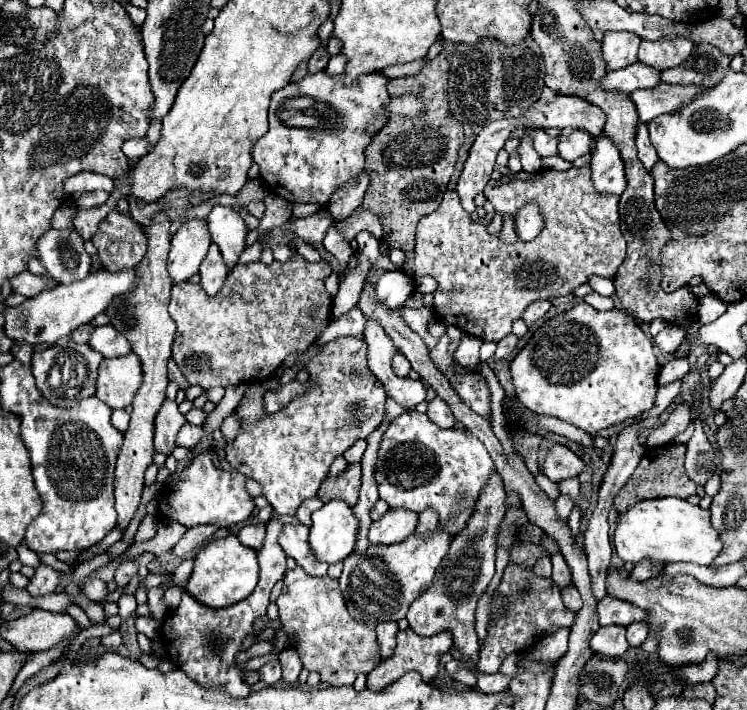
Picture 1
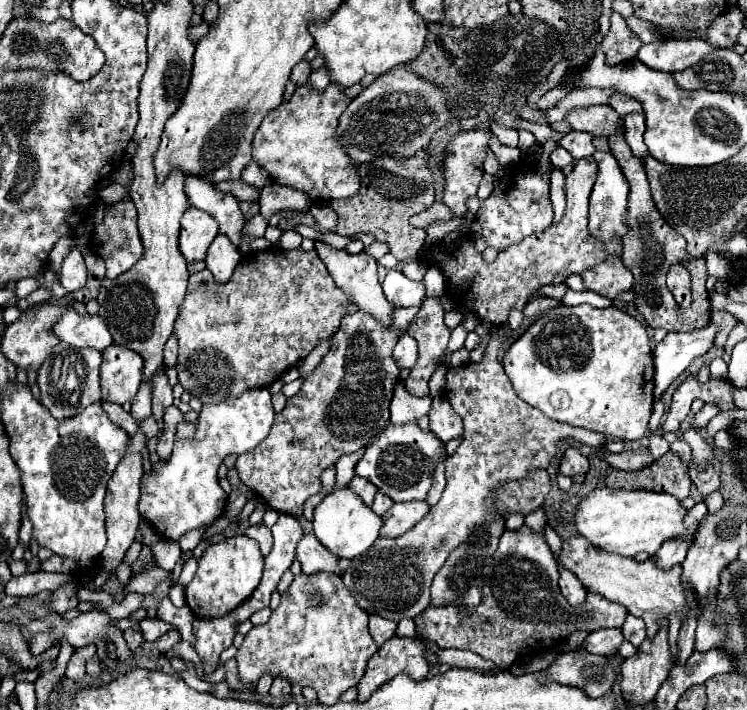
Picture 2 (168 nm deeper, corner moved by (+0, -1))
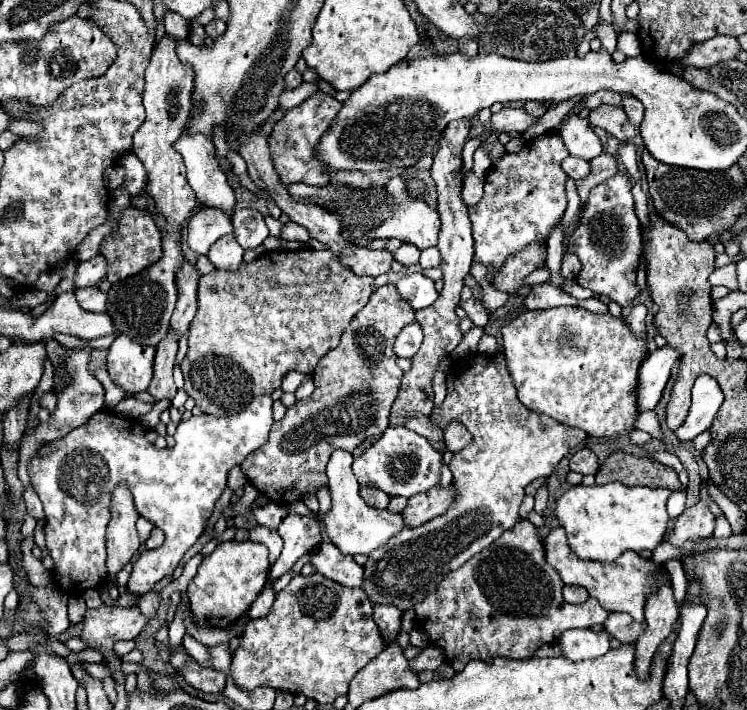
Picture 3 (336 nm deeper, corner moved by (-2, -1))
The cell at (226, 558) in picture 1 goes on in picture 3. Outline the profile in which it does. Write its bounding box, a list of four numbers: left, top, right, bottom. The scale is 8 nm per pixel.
[187,541,269,629]

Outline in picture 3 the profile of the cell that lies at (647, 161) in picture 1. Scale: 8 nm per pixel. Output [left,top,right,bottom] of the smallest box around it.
[623,95,645,129]

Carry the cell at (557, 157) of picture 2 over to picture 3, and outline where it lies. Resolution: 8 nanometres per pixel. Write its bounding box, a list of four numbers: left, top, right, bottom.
[561,157,589,179]

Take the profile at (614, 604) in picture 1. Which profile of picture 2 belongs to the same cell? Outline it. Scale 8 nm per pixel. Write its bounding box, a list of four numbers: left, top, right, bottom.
[415,525,627,669]

